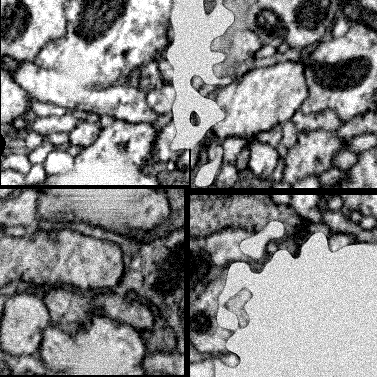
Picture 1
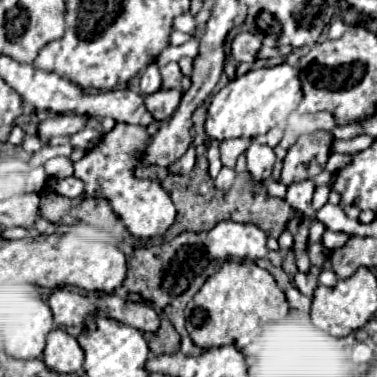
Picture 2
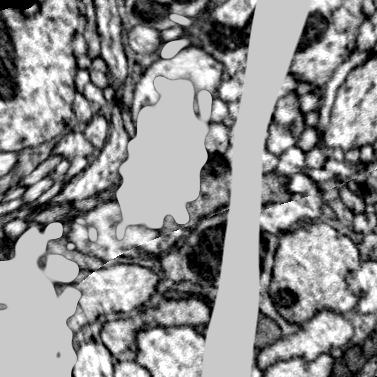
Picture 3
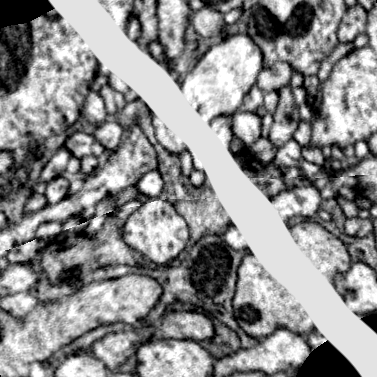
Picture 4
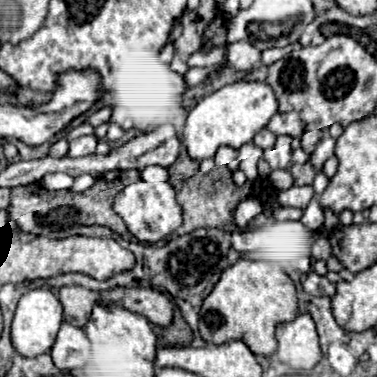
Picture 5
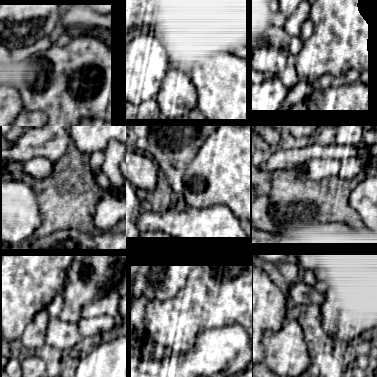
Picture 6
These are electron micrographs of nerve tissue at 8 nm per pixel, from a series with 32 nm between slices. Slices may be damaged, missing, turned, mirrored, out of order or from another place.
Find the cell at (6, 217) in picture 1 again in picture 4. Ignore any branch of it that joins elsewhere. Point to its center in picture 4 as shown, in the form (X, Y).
(15, 281)

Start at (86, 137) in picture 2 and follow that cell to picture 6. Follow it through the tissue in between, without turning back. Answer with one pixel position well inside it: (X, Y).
(347, 133)

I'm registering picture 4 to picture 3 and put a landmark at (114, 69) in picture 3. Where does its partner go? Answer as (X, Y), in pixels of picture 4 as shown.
(168, 54)

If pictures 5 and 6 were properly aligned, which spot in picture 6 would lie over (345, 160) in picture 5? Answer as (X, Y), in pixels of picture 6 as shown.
(322, 23)

